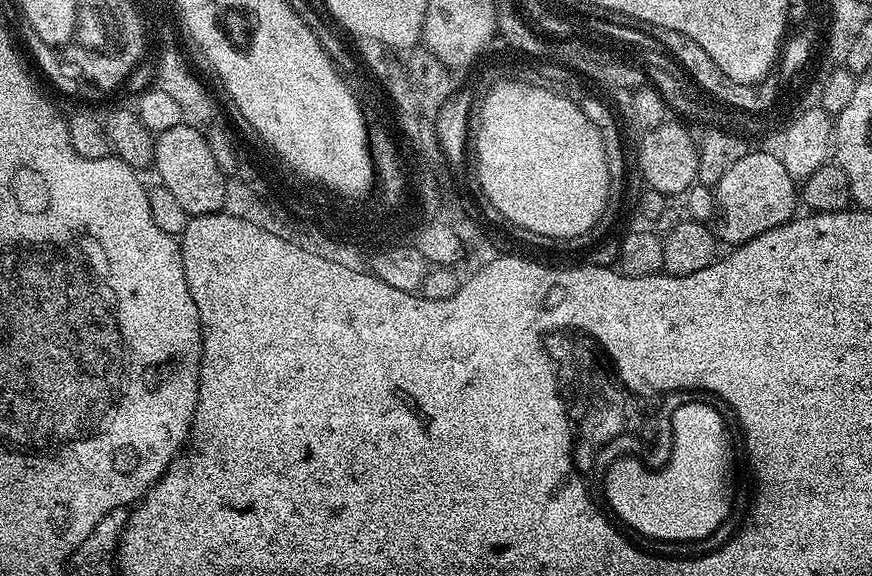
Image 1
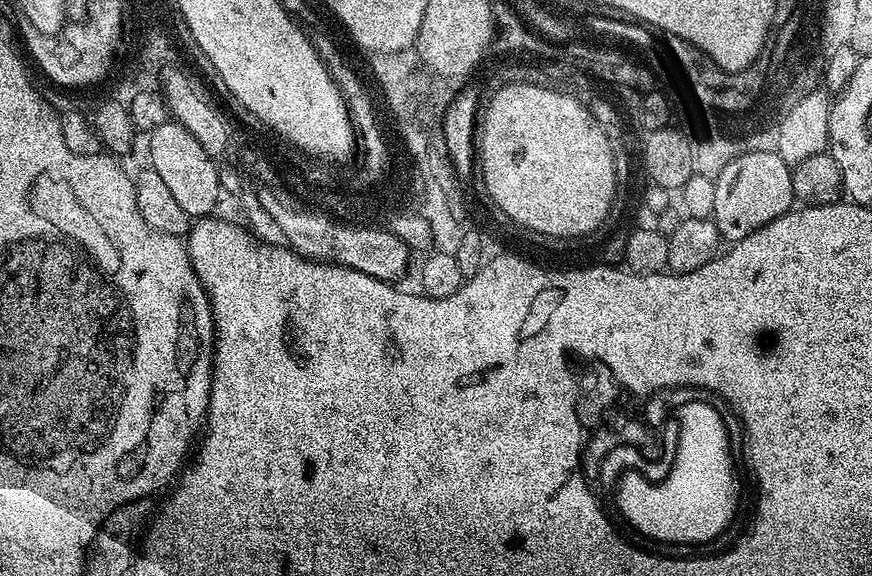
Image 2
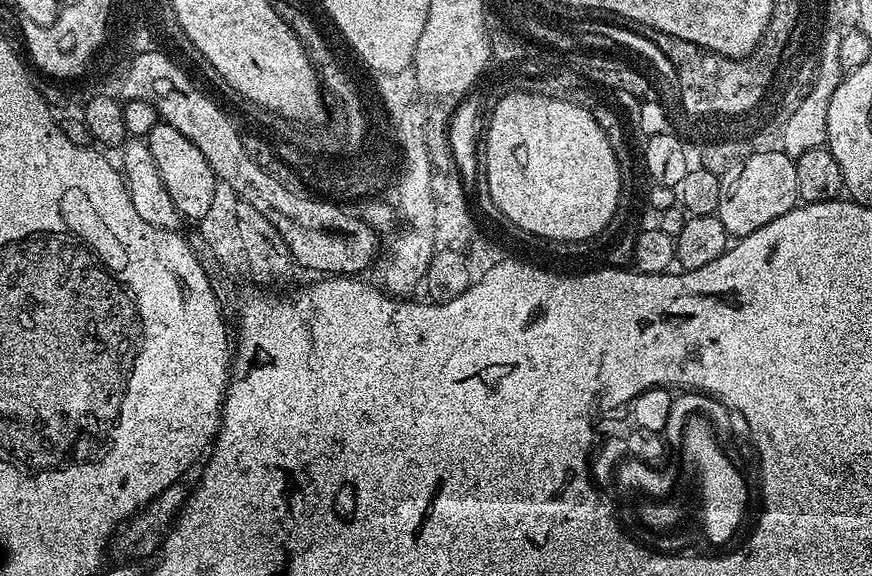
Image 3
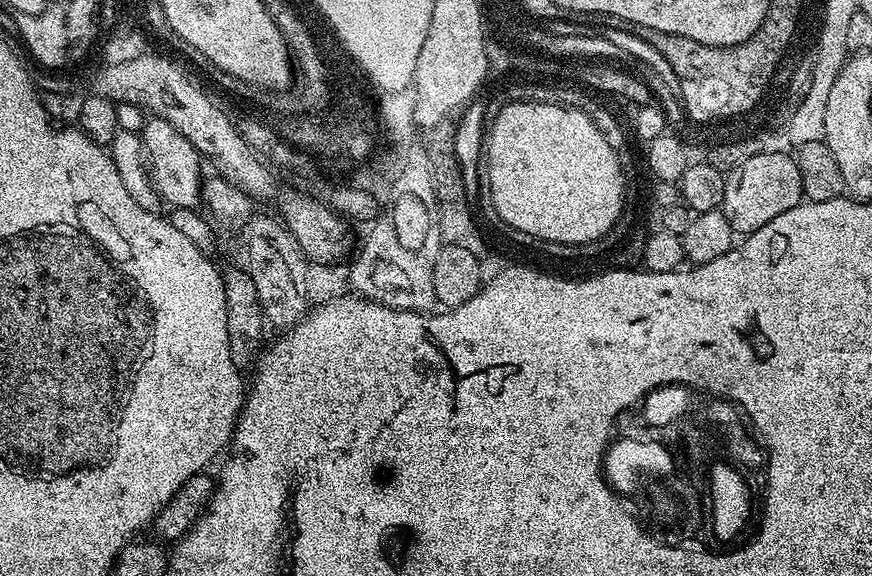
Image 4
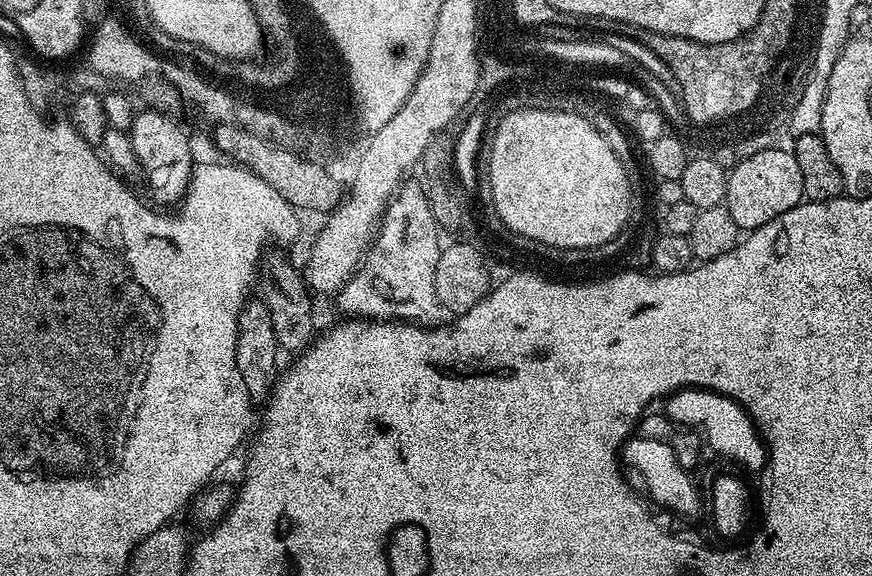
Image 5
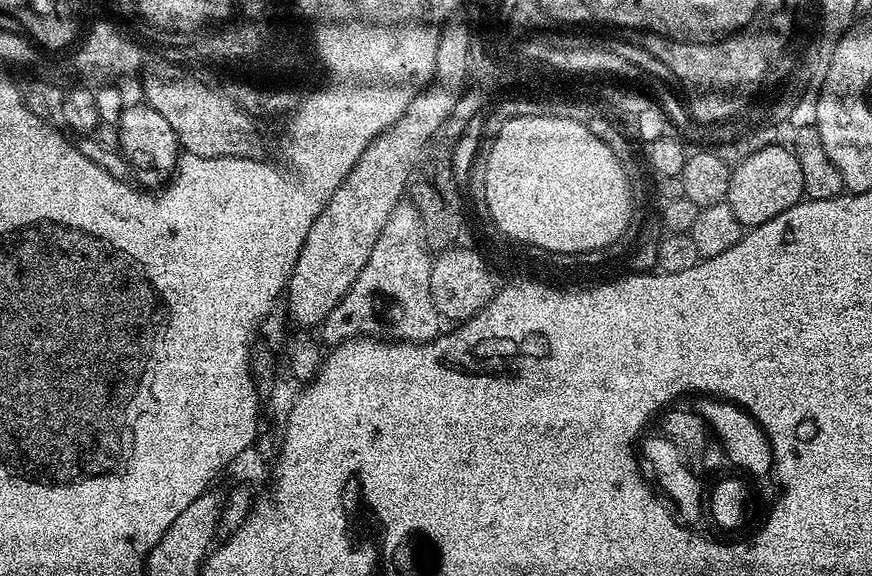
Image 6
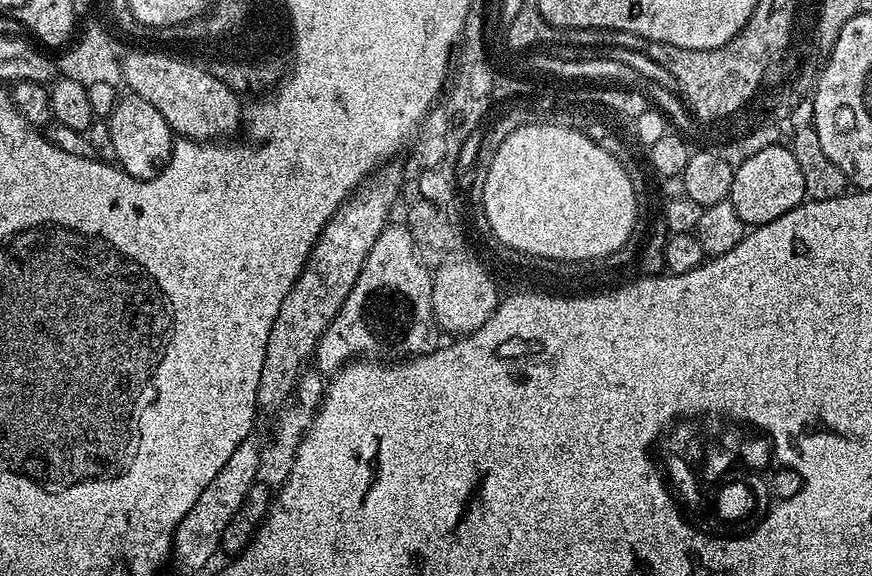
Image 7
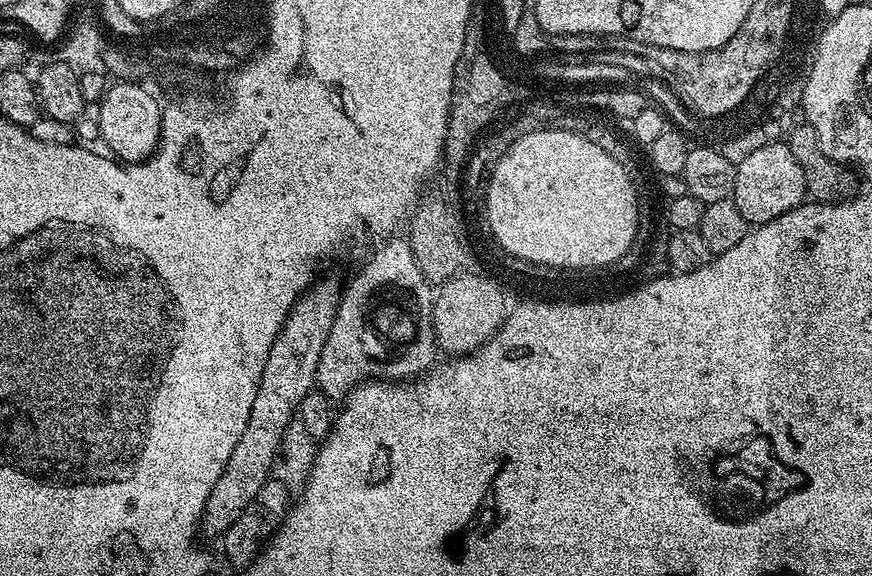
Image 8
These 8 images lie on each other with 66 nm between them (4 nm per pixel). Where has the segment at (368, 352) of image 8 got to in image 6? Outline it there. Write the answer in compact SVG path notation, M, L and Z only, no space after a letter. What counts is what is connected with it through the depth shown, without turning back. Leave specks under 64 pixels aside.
M400 208L400 211L388 220L387 225L382 226L379 238L380 243L374 244L374 250L370 258L366 258L366 266L362 266L362 274L358 274L354 286L350 286L350 290L340 299L338 306L334 306L331 314L324 317L322 340L325 345L335 346L347 340L354 340L358 336L412 343L415 339L424 339L441 332L442 317L430 294L428 265L424 253L420 251L419 228L411 208Z

